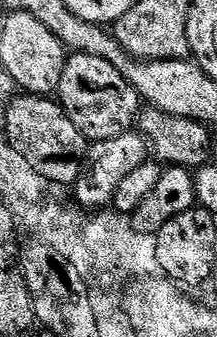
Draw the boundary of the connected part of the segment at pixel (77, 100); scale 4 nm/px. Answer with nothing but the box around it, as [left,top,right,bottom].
[56,54,140,145]

